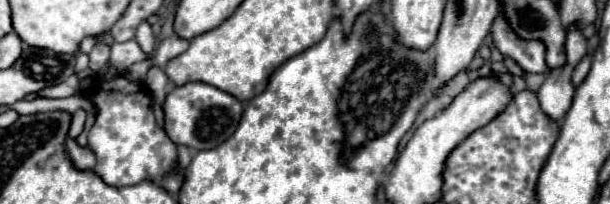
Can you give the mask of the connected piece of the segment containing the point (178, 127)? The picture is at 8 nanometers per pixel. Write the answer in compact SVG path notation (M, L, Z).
M186 83L182 87L174 87L164 103L164 121L166 135L176 145L186 145L192 149L214 149L224 141L224 125L226 139L236 131L236 125L242 117L242 103L212 85L206 83Z

